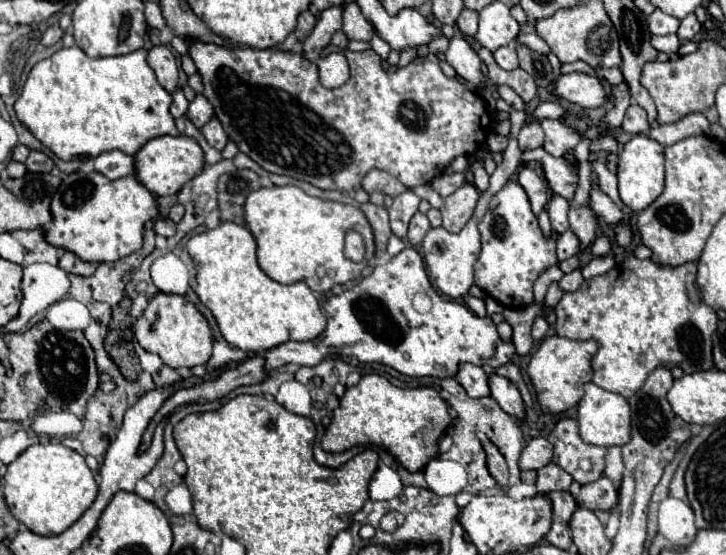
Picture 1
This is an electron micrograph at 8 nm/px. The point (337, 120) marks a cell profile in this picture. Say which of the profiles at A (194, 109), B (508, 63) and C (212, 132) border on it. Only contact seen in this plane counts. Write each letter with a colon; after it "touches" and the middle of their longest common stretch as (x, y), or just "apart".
A: touches (211, 105)
B: apart
C: touches (219, 120)

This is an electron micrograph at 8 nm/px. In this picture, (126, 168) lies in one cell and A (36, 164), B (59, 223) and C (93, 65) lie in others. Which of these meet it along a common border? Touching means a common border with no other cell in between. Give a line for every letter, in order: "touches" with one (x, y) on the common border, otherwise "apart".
A: apart
B: touches (112, 178)
C: touches (113, 150)

